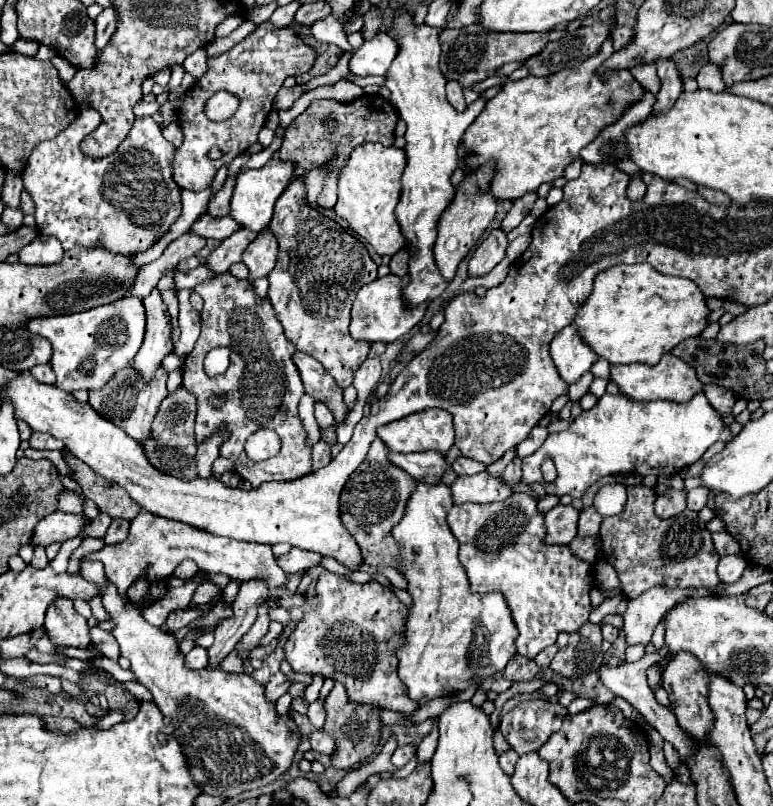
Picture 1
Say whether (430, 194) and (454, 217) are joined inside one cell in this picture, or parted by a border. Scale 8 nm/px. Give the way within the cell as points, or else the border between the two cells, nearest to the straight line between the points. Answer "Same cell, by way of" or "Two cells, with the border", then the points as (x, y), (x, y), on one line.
Two cells, with the border (439, 270), (434, 257), (434, 245), (438, 236), (440, 219), (443, 217), (443, 212), (448, 210), (451, 202), (453, 202), (456, 189)

